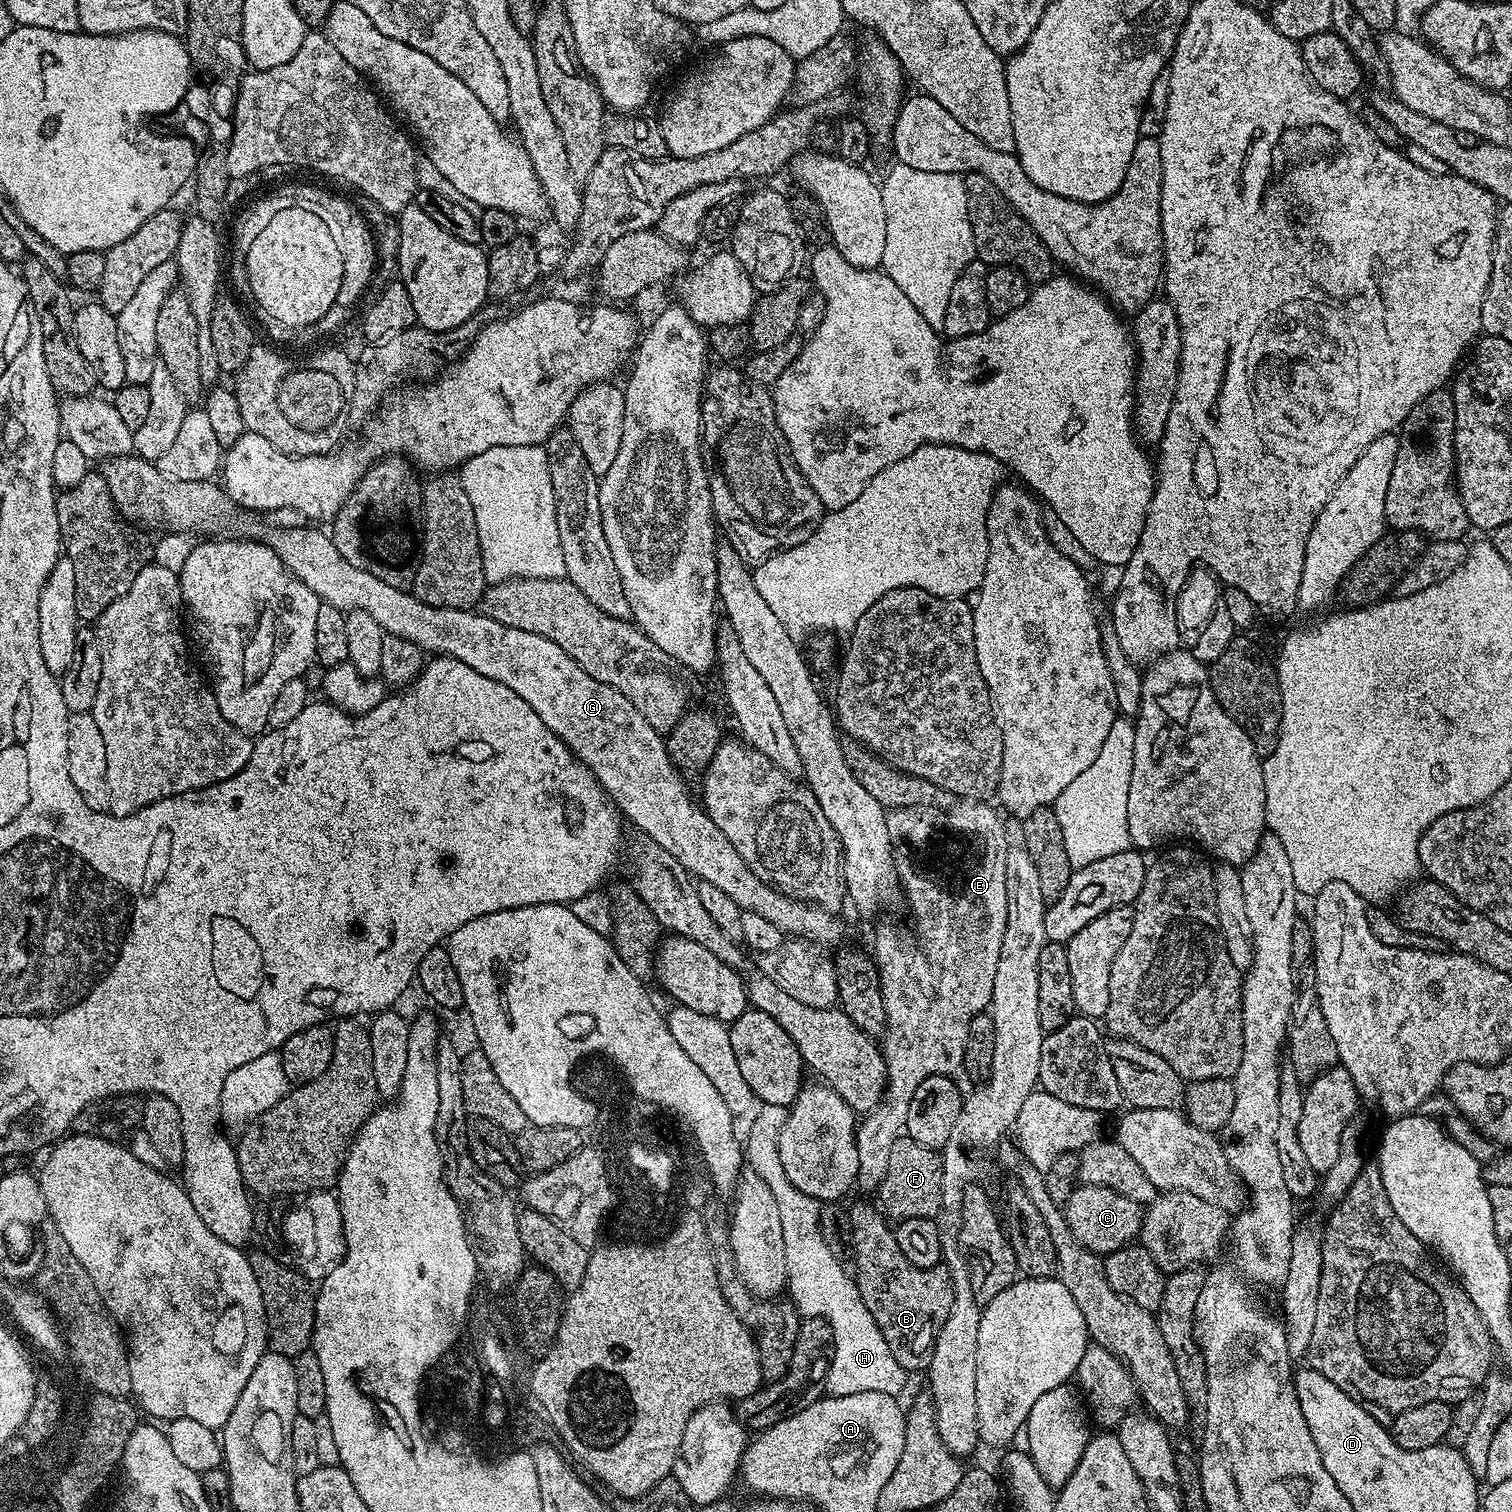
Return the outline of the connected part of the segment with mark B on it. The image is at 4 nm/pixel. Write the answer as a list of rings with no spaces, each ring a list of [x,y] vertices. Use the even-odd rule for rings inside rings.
[[[868,1204],[851,1205],[850,1208],[850,1244],[852,1240],[852,1248],[856,1251],[856,1286],[894,1358],[898,1358],[900,1365],[909,1373],[919,1368],[921,1371],[927,1369],[932,1360],[932,1348],[955,1306],[952,1274],[943,1263],[933,1268],[911,1264],[906,1254],[898,1250],[893,1225],[873,1208]]]

